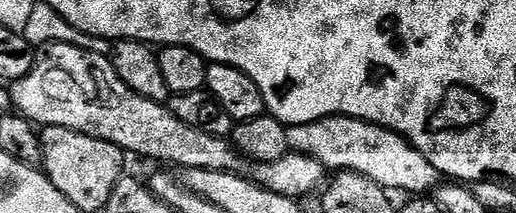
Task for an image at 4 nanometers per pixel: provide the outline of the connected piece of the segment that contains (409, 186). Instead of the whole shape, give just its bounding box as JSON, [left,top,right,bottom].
[287,117,439,195]

